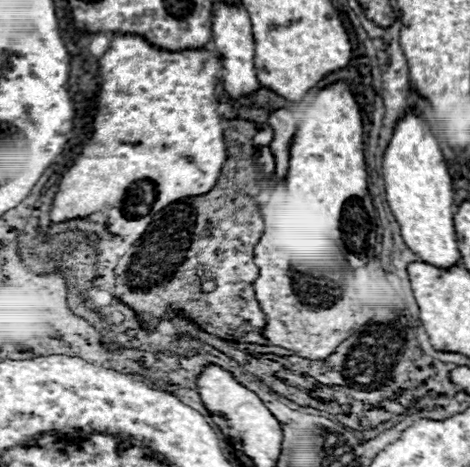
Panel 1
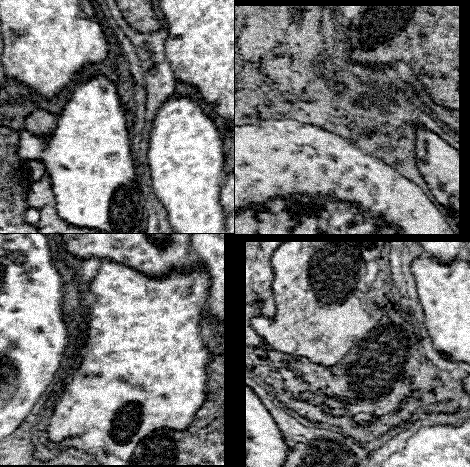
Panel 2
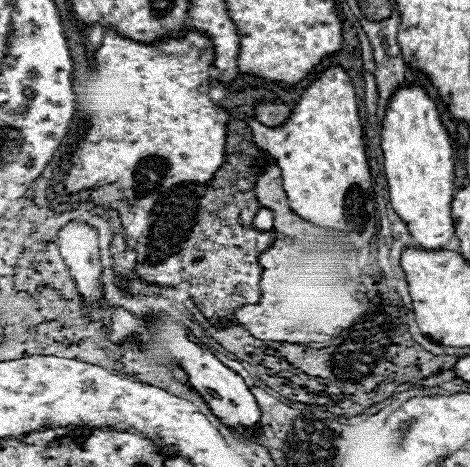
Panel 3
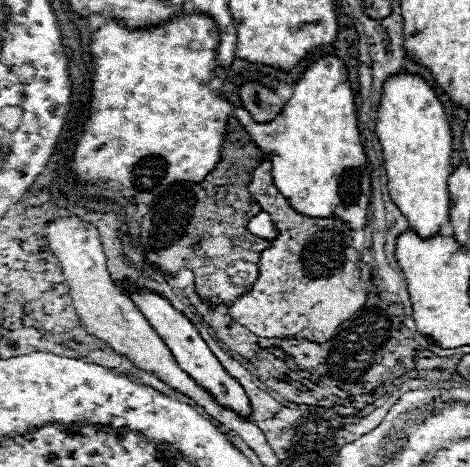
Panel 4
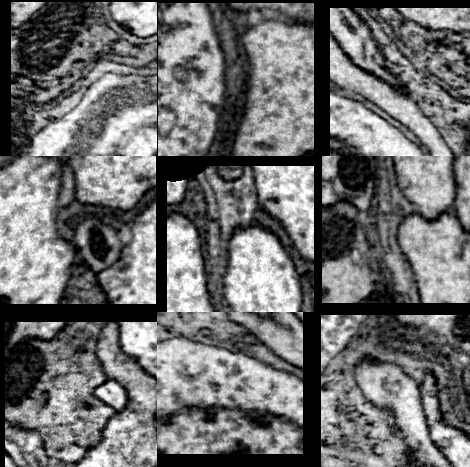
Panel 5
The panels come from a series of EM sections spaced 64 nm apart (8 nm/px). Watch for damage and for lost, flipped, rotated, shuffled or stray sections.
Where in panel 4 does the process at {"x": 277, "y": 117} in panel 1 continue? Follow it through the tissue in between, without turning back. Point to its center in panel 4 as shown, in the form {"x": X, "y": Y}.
{"x": 262, "y": 102}

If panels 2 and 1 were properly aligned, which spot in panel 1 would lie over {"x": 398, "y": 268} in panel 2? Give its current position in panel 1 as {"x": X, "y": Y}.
{"x": 388, "y": 266}

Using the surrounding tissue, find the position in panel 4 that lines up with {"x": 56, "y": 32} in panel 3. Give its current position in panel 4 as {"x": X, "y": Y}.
{"x": 50, "y": 30}

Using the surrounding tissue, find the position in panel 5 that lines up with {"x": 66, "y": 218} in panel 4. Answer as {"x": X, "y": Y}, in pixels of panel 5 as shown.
{"x": 386, "y": 377}

